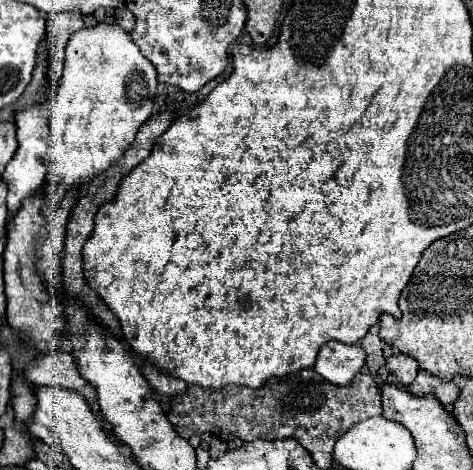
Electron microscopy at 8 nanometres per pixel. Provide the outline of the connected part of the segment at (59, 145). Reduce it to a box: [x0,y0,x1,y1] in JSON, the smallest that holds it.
[44,23,158,209]

